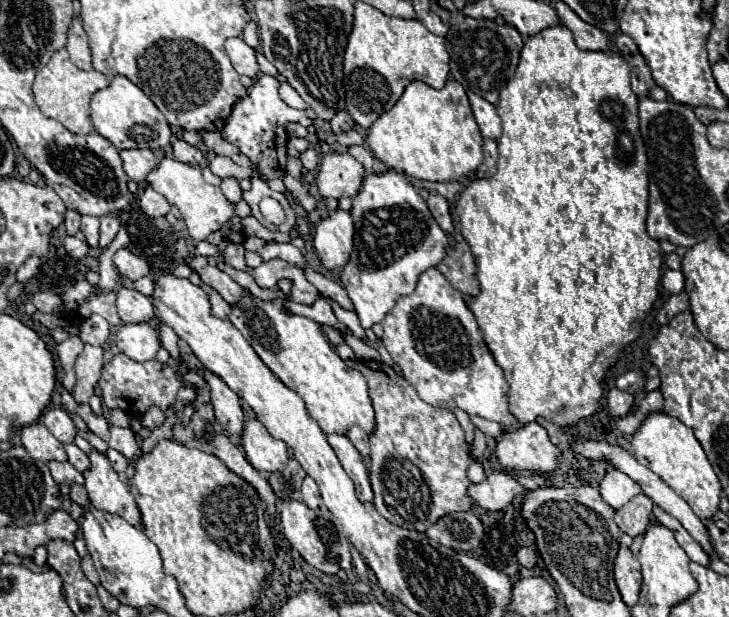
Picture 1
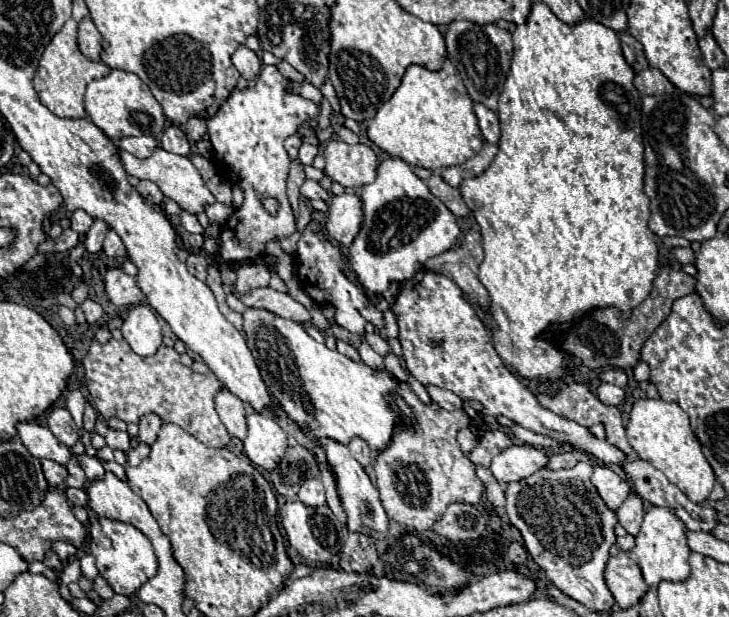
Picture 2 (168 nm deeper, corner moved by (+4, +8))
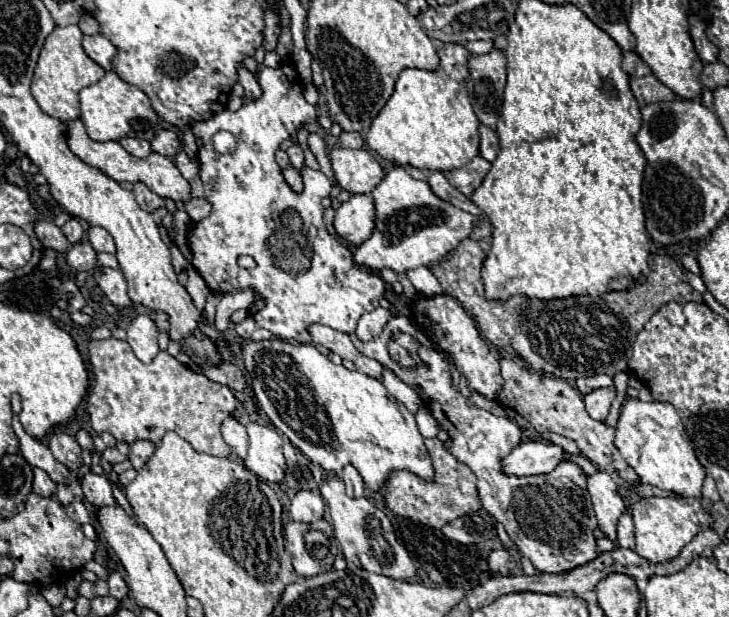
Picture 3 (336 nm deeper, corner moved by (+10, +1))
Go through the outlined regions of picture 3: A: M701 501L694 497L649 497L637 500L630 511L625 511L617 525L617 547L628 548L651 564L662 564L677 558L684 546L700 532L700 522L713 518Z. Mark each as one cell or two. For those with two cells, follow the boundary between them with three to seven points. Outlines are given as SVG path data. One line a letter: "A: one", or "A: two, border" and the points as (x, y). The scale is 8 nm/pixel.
A: two, border (630, 511), (634, 526), (633, 549)

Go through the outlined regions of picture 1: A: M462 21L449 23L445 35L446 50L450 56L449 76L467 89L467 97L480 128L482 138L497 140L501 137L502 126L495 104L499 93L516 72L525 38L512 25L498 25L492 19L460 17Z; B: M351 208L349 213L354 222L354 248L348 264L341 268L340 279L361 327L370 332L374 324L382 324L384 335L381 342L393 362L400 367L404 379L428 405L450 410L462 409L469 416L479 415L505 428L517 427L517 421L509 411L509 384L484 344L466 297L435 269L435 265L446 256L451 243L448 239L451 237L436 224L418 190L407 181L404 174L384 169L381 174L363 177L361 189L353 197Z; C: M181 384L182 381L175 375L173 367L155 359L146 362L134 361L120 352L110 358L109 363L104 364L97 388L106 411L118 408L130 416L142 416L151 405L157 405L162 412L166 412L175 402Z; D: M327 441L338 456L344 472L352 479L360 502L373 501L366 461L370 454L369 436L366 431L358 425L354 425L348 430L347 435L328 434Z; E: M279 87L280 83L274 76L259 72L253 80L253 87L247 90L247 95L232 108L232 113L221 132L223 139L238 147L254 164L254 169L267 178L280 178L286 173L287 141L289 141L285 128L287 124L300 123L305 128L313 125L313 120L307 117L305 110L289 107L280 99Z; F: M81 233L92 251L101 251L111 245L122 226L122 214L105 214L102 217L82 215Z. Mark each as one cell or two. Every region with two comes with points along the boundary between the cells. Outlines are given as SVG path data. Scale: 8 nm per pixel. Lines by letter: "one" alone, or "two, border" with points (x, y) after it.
A: two, border (467, 90), (479, 94), (494, 104)
B: two, border (434, 267), (426, 268), (419, 275), (413, 291), (402, 296), (383, 317), (381, 323)
C: one
D: two, border (347, 435), (347, 438), (359, 454), (366, 459)
E: one
F: two, border (99, 217), (98, 234), (98, 250)

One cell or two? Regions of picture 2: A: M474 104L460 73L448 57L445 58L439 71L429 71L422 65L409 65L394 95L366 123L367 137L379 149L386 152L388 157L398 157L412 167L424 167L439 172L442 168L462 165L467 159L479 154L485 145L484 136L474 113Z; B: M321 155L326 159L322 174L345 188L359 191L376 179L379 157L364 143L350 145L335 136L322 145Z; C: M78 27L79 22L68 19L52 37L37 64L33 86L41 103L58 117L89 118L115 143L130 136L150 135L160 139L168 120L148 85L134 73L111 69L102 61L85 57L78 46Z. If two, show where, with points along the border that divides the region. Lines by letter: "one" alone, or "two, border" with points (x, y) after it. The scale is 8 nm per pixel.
A: one
B: one
C: two, border (111, 70), (105, 75), (94, 78), (87, 83), (84, 93), (84, 110), (87, 117)

